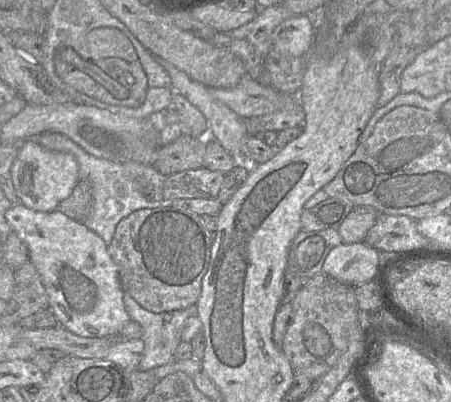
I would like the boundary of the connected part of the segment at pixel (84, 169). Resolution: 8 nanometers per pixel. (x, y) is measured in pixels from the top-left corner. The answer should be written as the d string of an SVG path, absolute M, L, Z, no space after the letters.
M44 132L30 139L47 150L69 153L75 157L79 166L79 180L88 180L92 185L93 193L92 210L82 222L87 228L98 234L107 246L113 239L117 224L123 218L134 211L159 208L166 203L163 198L163 188L167 176L161 174L152 165L134 161L117 163L97 158L66 135L57 132Z

